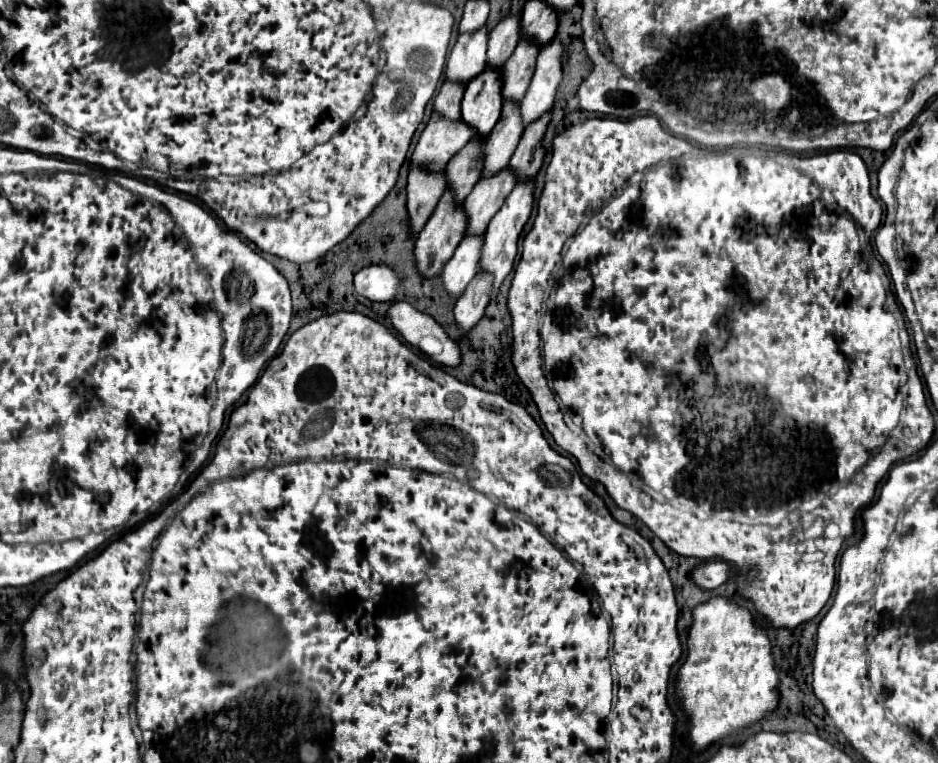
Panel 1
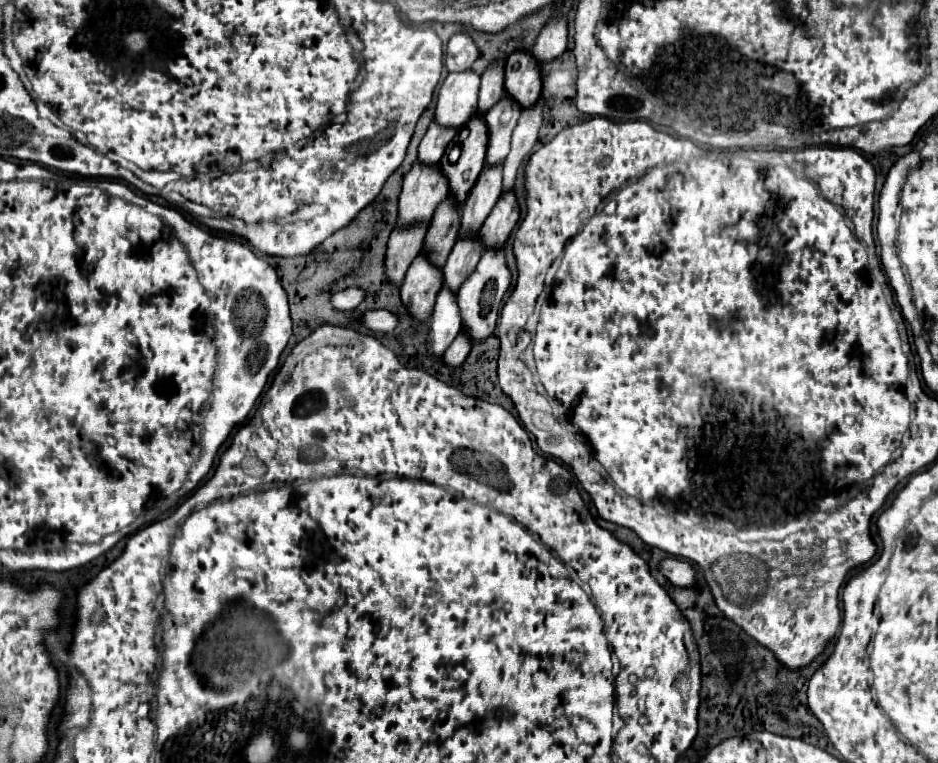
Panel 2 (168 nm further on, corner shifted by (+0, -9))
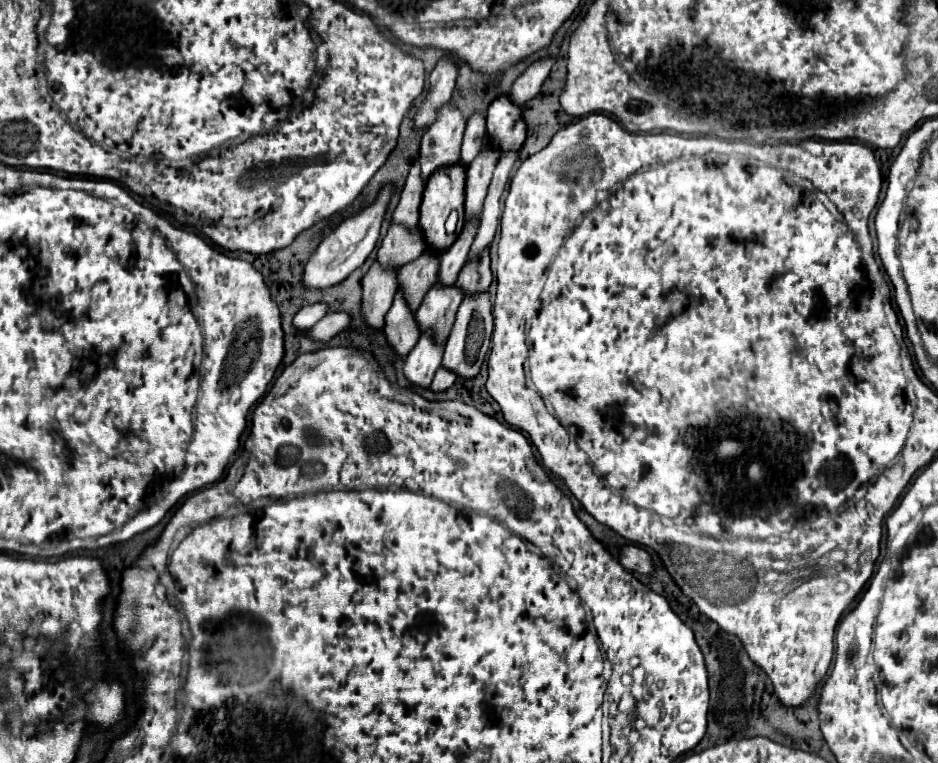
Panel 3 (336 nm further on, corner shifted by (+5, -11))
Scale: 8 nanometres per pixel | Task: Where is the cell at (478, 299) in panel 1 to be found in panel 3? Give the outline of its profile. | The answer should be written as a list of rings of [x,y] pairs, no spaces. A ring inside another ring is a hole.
[[[438,368],[438,372],[436,372],[436,376],[434,376],[434,380],[432,380],[432,384],[430,384],[430,390],[432,392],[444,392],[444,390],[448,390],[452,384],[456,382],[456,376],[452,376],[452,372],[448,372],[446,368]]]

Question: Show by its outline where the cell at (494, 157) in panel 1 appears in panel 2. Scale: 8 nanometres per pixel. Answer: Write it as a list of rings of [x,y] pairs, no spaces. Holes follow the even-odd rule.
[[[503,164],[483,168],[465,200],[465,206],[461,206],[461,232],[479,230],[483,226],[485,218],[497,202],[497,196],[501,196],[501,174]]]

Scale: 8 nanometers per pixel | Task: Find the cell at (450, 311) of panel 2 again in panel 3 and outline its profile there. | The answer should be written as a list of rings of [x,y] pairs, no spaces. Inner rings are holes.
[[[422,334],[414,350],[404,360],[404,376],[416,388],[428,388],[434,372],[440,368],[440,360],[444,354],[444,346],[438,346],[432,336]]]

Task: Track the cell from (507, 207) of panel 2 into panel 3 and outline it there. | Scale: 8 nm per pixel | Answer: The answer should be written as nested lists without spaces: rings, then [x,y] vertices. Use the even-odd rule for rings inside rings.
[[[488,252],[476,264],[466,264],[456,280],[456,288],[464,292],[464,296],[474,296],[480,292],[486,292],[492,284],[492,272],[490,272],[490,258]]]

